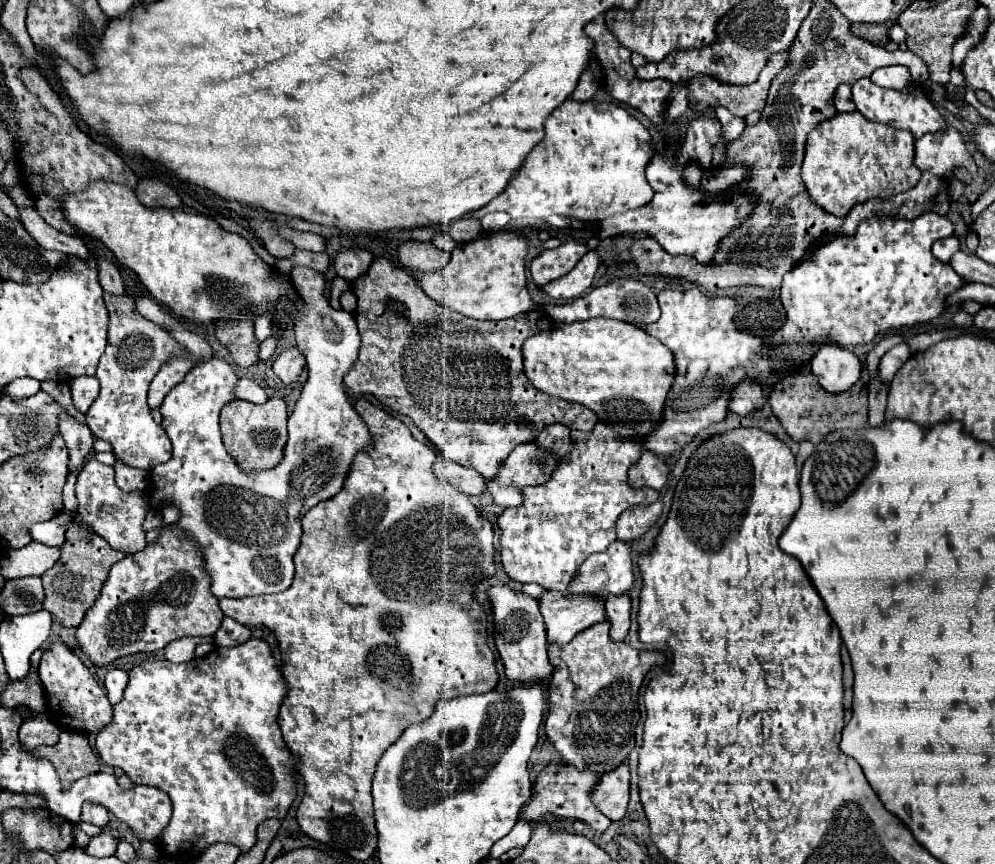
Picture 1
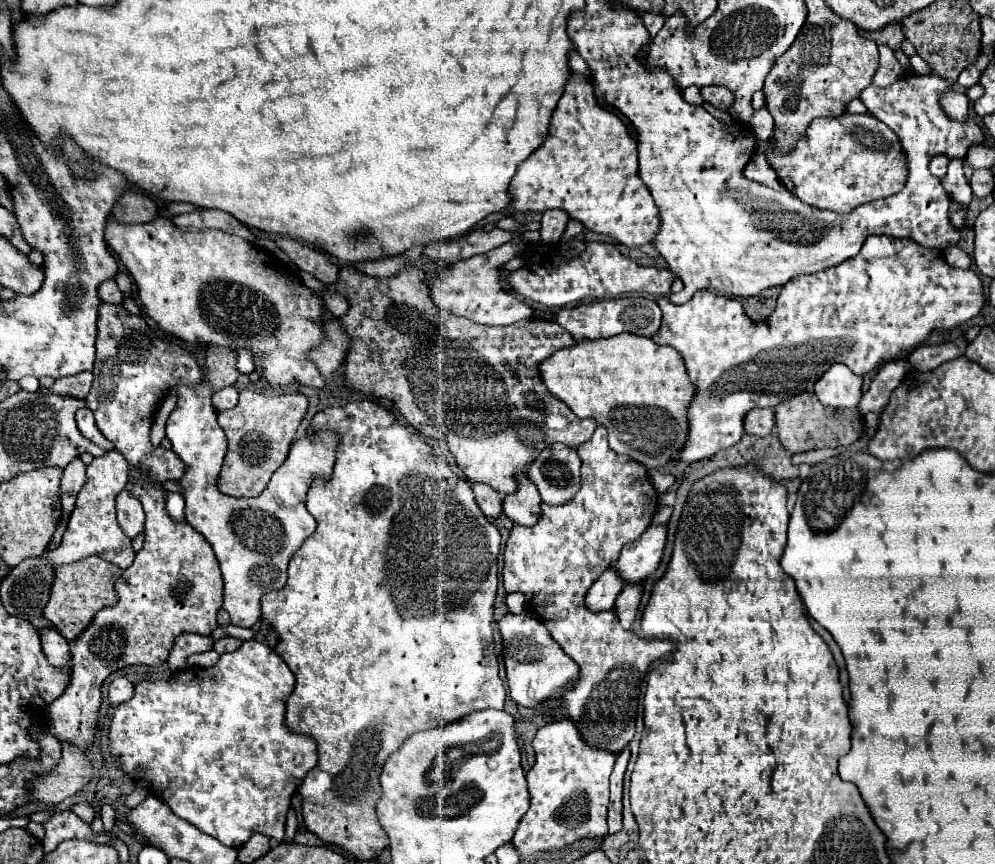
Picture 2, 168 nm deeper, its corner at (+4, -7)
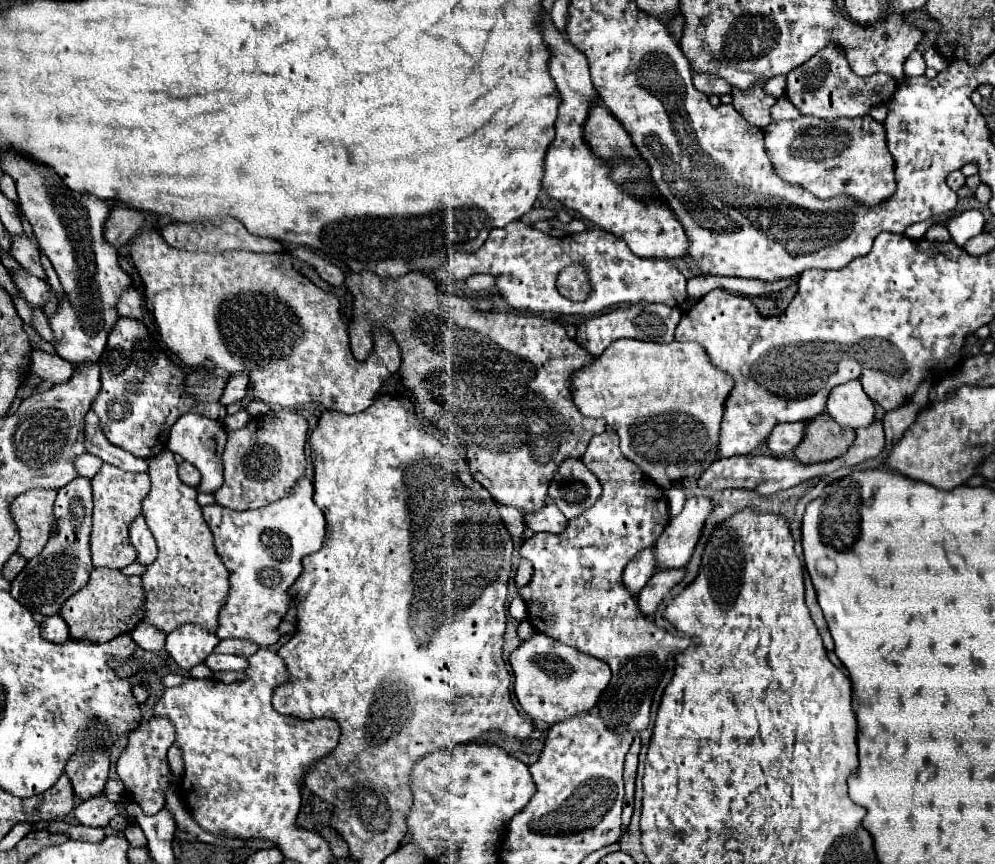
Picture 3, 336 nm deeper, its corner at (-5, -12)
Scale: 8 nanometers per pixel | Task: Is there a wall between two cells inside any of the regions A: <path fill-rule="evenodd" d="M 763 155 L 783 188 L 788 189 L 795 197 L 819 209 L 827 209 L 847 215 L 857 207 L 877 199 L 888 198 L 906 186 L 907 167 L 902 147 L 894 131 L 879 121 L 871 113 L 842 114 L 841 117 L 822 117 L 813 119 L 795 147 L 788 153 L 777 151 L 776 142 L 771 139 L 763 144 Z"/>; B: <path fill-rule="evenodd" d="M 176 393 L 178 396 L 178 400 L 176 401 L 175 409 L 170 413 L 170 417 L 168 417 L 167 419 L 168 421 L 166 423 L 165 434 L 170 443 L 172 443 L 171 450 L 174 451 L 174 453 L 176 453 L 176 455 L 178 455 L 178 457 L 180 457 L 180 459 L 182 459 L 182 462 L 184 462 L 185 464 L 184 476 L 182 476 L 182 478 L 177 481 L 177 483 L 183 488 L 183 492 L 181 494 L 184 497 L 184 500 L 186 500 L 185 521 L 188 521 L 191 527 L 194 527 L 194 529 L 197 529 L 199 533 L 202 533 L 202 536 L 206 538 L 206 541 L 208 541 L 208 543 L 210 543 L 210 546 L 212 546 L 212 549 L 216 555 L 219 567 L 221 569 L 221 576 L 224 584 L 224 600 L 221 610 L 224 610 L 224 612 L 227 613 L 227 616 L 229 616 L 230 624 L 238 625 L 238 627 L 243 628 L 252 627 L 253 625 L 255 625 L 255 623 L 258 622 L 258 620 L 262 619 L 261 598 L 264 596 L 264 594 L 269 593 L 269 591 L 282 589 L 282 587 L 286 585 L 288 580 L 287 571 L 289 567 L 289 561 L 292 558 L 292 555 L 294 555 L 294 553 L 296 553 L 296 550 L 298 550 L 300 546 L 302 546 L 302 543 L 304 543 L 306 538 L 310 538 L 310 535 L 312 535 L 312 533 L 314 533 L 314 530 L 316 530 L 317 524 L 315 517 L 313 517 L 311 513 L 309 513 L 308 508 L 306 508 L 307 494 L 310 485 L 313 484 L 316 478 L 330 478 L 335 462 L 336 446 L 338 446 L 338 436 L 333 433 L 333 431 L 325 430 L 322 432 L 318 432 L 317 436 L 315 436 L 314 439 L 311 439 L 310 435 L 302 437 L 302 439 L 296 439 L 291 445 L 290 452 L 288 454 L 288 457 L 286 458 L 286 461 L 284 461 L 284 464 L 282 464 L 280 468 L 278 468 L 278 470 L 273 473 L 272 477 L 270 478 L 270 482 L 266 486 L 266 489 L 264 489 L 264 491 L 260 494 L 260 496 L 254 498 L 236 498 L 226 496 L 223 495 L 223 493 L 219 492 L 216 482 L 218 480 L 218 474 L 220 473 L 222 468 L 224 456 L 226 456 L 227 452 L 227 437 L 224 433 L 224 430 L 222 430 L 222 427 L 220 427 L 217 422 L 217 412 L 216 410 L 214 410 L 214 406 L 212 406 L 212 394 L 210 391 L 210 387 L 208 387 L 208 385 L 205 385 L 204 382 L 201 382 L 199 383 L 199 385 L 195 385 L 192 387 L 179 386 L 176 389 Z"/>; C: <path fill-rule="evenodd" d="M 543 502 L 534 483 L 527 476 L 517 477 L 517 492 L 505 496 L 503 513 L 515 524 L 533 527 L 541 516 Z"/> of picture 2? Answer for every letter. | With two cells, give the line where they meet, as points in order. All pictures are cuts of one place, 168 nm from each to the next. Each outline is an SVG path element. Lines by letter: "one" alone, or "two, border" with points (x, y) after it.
A: one
B: one
C: one

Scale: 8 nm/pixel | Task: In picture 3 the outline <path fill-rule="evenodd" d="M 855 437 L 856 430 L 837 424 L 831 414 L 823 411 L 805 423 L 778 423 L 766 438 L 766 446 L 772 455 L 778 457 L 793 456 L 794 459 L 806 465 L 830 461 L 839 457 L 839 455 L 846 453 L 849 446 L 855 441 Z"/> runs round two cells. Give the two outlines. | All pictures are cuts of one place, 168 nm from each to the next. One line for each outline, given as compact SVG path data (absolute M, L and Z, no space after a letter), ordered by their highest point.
M826 411L804 424L806 431L802 442L793 453L794 459L804 465L833 460L846 453L855 441L856 430L837 424Z
M804 422L778 423L766 438L766 446L772 455L778 457L793 456L795 448L799 442L802 442L805 431Z

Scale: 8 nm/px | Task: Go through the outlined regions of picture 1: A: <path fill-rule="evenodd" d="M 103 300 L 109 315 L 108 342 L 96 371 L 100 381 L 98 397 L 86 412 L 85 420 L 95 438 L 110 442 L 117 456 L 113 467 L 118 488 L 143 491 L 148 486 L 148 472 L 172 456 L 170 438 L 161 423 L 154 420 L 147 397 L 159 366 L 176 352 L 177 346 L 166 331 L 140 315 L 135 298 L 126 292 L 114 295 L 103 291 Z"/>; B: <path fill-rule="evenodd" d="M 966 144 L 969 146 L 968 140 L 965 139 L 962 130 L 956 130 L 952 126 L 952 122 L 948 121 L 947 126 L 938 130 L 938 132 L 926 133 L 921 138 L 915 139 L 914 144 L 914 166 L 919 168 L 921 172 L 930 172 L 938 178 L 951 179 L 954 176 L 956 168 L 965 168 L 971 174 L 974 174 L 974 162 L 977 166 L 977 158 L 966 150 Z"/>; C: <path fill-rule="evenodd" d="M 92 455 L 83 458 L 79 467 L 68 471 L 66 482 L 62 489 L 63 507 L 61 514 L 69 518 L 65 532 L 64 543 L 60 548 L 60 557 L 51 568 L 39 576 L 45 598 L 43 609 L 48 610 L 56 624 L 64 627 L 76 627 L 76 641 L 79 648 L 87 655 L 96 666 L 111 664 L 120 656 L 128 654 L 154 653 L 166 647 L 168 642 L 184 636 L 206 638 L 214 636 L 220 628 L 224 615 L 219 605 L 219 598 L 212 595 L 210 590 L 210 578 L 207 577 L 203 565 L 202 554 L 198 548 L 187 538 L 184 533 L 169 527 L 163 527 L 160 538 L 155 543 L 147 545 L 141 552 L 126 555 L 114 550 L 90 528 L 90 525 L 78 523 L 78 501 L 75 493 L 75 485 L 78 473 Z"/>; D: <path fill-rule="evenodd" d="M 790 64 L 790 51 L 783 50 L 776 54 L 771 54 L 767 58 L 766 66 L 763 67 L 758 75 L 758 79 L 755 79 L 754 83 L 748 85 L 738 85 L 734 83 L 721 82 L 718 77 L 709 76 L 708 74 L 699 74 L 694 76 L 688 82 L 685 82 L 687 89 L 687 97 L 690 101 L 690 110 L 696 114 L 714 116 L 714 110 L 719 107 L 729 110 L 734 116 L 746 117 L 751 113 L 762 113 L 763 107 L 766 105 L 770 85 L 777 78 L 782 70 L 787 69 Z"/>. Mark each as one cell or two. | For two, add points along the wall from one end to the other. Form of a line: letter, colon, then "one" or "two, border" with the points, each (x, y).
A: two, border (117, 459), (119, 458), (125, 463), (148, 471)
B: one
C: two, border (127, 555), (119, 559), (109, 569), (99, 593), (77, 627)
D: one

